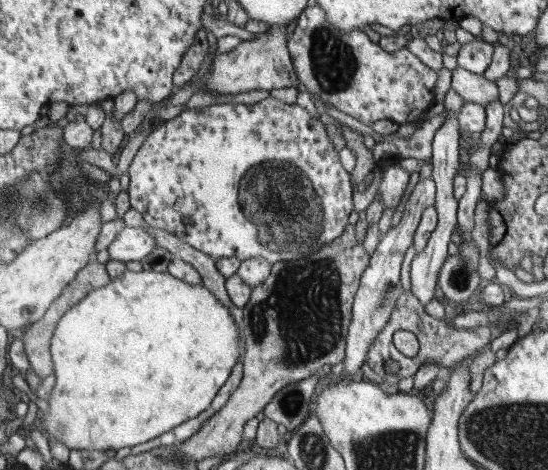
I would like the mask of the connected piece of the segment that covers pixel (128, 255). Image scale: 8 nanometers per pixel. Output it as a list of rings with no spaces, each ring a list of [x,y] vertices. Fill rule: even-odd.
[[[127,227],[123,228],[115,240],[109,245],[110,260],[123,261],[125,263],[131,261],[143,260],[153,250],[158,247],[157,240],[152,238],[147,230],[143,227]]]

